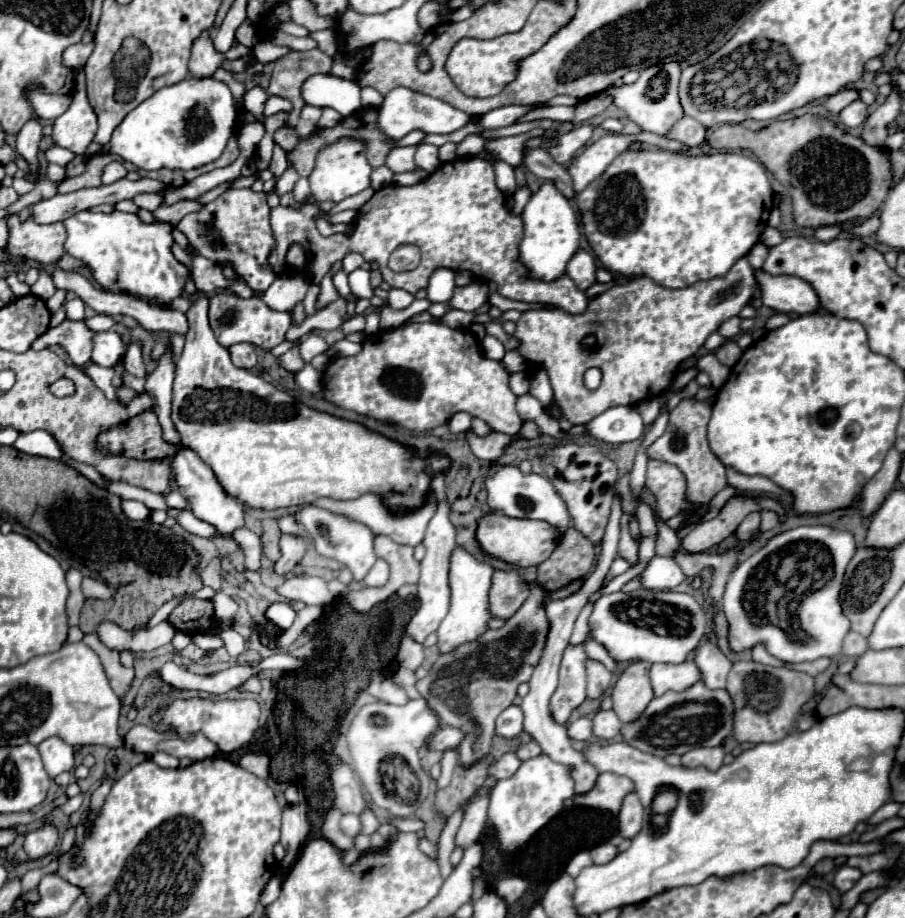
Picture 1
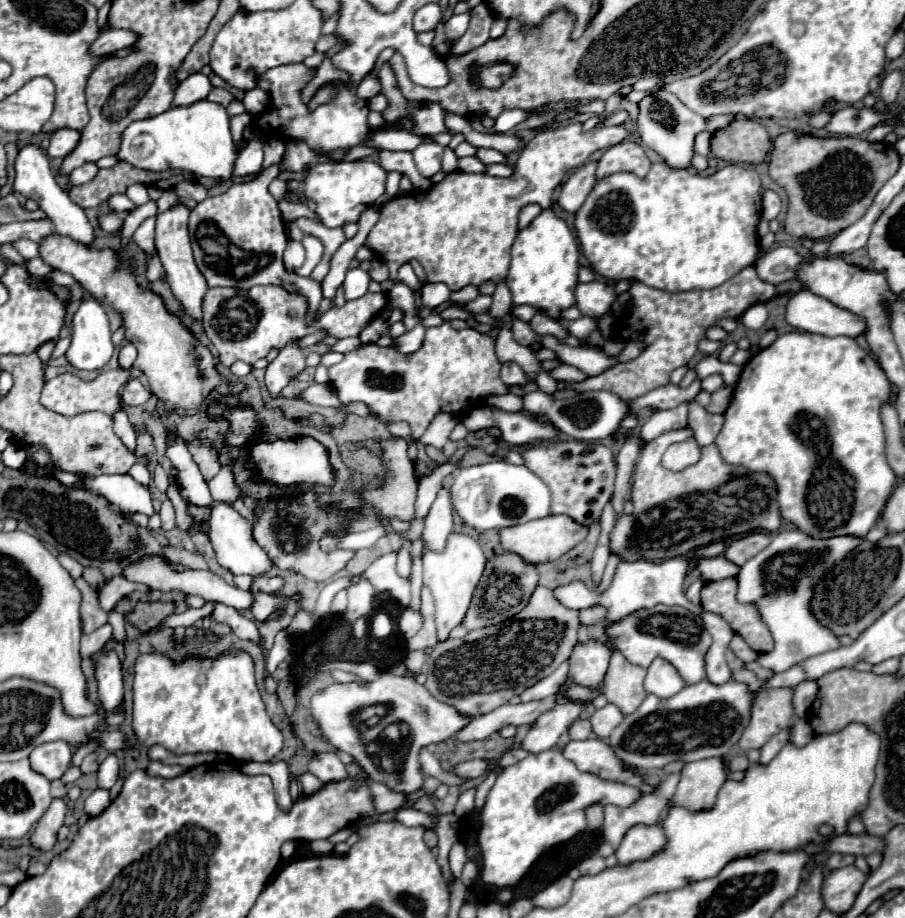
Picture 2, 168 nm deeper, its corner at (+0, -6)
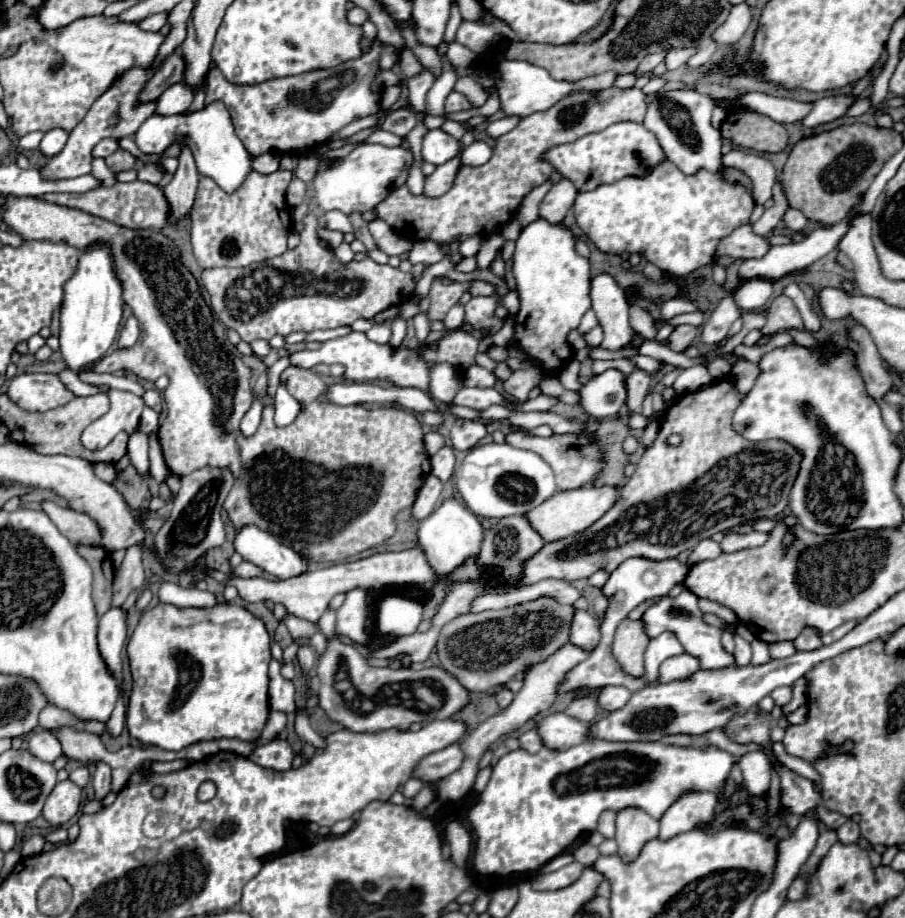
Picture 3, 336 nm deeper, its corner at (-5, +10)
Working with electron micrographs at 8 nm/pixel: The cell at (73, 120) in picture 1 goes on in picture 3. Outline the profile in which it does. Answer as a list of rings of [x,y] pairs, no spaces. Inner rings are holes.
[[[59,128],[49,130],[49,132],[43,136],[41,144],[39,144],[41,154],[43,154],[43,156],[47,156],[47,158],[57,156],[57,154],[63,150],[63,146],[65,146],[67,136],[69,136],[69,134],[67,134],[65,130],[59,130]]]

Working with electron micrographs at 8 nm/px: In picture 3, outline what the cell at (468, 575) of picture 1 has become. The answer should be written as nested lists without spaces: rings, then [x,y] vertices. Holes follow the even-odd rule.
[[[447,498],[435,512],[419,520],[417,540],[423,552],[427,554],[427,560],[433,566],[433,570],[439,576],[445,576],[453,572],[457,566],[461,566],[465,558],[479,554],[483,542],[483,528],[479,518],[473,512],[469,512],[465,504],[461,504],[457,498]]]

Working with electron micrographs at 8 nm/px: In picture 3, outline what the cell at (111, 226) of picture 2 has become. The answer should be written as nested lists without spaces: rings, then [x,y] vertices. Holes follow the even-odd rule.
[[[141,180],[115,182],[113,186],[99,186],[95,190],[83,192],[83,194],[45,194],[41,198],[47,200],[47,202],[55,202],[55,204],[61,204],[61,206],[69,206],[69,208],[89,212],[93,216],[99,216],[103,220],[109,220],[113,224],[133,228],[133,230],[147,230],[147,228],[161,230],[161,228],[165,228],[169,224],[169,214],[171,214],[171,208],[169,208],[169,202],[165,200],[163,190],[159,186],[155,186],[155,184],[151,184],[151,182],[141,182]],[[139,208],[143,210],[143,220],[135,222],[133,214]]]

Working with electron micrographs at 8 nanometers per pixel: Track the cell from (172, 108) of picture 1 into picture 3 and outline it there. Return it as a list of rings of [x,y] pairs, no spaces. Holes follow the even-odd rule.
[[[213,102],[193,114],[175,114],[175,116],[153,114],[135,132],[135,144],[143,154],[161,154],[173,142],[181,140],[191,148],[199,174],[213,178],[225,192],[235,192],[245,182],[247,174],[253,170],[251,158],[243,142],[237,138],[231,124],[231,116],[225,104],[221,102]]]

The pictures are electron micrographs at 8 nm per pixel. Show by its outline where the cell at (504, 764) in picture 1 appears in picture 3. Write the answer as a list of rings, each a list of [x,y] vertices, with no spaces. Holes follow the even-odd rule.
[[[453,744],[439,752],[425,756],[413,770],[413,778],[419,778],[427,784],[437,782],[437,780],[449,776],[451,772],[455,772],[461,766],[461,762],[463,762],[463,752],[457,744]]]

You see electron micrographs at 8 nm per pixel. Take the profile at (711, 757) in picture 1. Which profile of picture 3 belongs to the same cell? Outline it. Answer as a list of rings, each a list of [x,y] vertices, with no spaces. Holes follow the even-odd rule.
[[[687,792],[683,794],[661,818],[659,840],[671,840],[673,836],[689,830],[697,830],[713,818],[713,810],[719,798],[713,792]]]

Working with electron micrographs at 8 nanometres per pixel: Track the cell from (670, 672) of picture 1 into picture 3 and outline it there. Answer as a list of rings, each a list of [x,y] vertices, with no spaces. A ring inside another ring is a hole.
[[[663,632],[661,636],[655,636],[649,640],[649,646],[645,650],[645,676],[649,680],[657,680],[657,672],[663,660],[683,654],[683,646],[677,640],[675,632]]]

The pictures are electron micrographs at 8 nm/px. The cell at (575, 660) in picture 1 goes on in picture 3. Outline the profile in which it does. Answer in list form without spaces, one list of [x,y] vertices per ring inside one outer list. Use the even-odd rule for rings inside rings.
[[[529,730],[529,732],[521,734],[521,736],[519,736],[519,744],[521,744],[521,748],[523,748],[523,750],[527,750],[529,754],[539,752],[539,750],[543,748],[543,742],[541,742],[541,738],[539,738],[537,730]]]

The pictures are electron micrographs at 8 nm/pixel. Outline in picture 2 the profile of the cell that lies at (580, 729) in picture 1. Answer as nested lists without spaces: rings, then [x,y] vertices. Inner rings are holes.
[[[576,720],[568,732],[572,740],[588,740],[592,736],[592,726],[588,720]]]

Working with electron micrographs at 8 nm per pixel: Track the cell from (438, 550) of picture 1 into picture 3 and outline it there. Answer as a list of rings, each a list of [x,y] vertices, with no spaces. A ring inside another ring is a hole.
[[[443,446],[435,456],[431,456],[431,474],[443,482],[451,478],[453,466],[455,466],[455,454],[451,446]]]

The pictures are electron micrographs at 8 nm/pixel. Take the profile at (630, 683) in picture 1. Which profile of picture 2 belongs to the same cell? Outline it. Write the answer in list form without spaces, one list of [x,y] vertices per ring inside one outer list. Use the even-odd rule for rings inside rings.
[[[618,650],[610,658],[602,692],[610,704],[616,704],[624,716],[632,714],[648,696],[644,690],[646,668],[628,662]]]

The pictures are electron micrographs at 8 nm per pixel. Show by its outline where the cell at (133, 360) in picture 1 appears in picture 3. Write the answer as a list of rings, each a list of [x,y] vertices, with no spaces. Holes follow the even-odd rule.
[[[131,314],[131,316],[125,320],[125,324],[123,324],[123,330],[121,330],[121,334],[119,334],[117,344],[119,344],[119,348],[129,348],[129,346],[133,346],[133,344],[137,342],[137,338],[139,338],[139,322],[137,322],[137,318]]]

